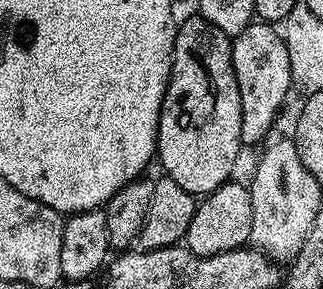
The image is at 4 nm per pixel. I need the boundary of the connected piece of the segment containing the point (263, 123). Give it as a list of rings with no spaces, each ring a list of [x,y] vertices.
[[[253,23],[232,37],[232,62],[242,99],[241,146],[256,145],[272,129],[288,92],[294,89],[290,55],[281,30],[272,23]]]

